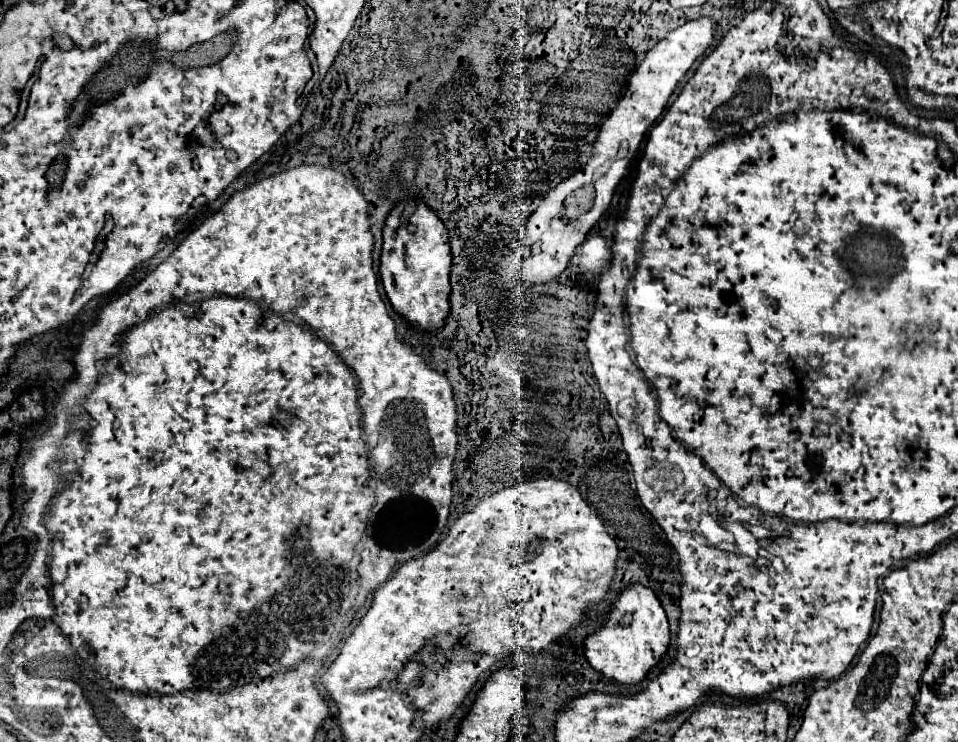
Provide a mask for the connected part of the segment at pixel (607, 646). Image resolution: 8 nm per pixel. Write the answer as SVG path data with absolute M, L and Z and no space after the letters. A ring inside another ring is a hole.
M631 586L623 590L606 621L599 632L585 640L585 656L589 664L617 684L639 684L669 650L669 622L661 602L655 598L653 590L647 590L645 586Z

